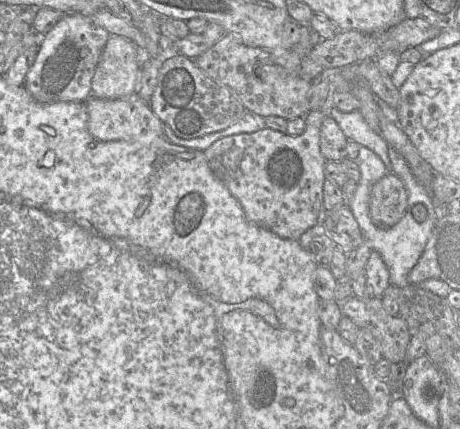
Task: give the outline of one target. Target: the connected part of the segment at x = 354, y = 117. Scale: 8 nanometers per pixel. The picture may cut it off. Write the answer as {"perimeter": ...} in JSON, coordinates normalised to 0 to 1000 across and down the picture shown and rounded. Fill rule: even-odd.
{"perimeter":[[[722,252],[717,270],[730,282],[757,326],[772,329],[809,350],[833,375],[841,399],[854,403],[843,361],[846,338],[804,298],[780,259],[746,263],[730,252]]]}

